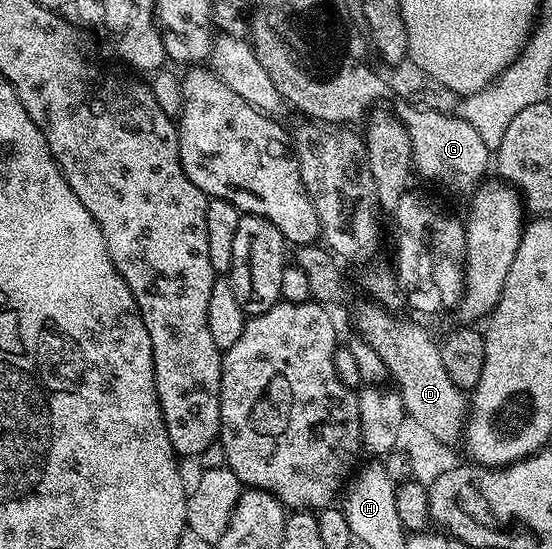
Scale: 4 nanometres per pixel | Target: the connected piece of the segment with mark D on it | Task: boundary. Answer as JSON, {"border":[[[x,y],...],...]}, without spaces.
{"border":[[[366,302],[355,316],[358,335],[377,352],[387,367],[390,379],[403,400],[408,417],[421,422],[429,433],[441,443],[454,445],[462,437],[465,421],[469,415],[469,396],[449,378],[441,363],[439,344],[425,329],[413,321],[402,324],[398,315],[388,312],[374,302]]]}

